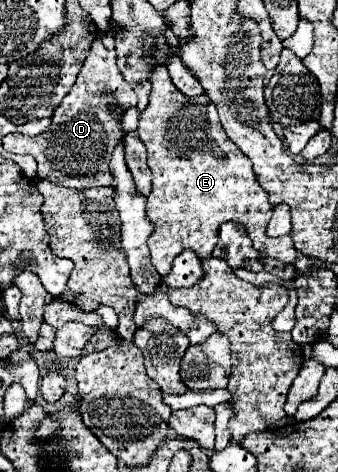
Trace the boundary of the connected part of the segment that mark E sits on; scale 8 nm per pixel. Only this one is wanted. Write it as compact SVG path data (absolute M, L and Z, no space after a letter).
M166 64L152 66L150 82L152 82L150 102L140 114L138 136L148 150L148 166L152 172L152 192L148 194L146 212L150 222L154 224L154 232L148 238L148 248L152 254L152 264L158 270L158 274L166 276L172 268L174 258L186 248L194 250L198 258L208 258L218 242L220 224L230 220L240 222L246 228L256 250L284 264L294 264L294 260L298 258L298 250L294 248L292 238L290 236L272 238L266 234L268 220L272 216L272 204L268 202L268 194L260 186L250 160L232 144L232 140L228 140L224 128L220 126L216 106L210 102L210 98L206 94L198 98L182 96L182 92L178 92L178 88L172 84Z

